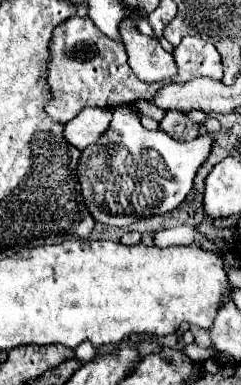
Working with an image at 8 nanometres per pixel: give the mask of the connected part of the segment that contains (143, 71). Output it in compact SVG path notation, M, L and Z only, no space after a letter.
M122 19L118 25L120 39L126 47L128 65L140 81L152 83L170 79L176 75L176 63L170 53L166 53L160 43L152 37L142 35L136 29L136 23L130 19Z

